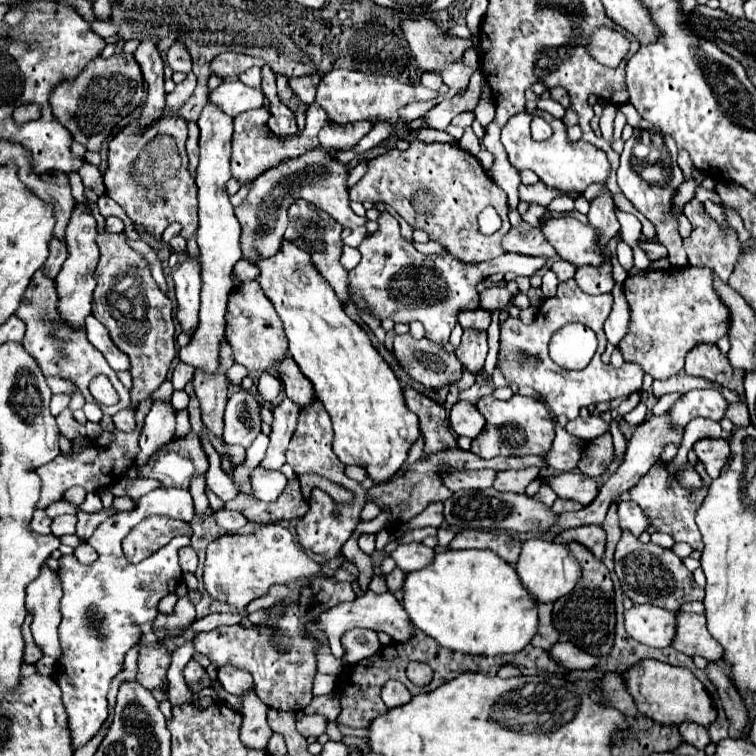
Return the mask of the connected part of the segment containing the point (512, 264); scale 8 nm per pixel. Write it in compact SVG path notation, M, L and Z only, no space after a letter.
M387 210L379 216L379 230L363 240L359 252L363 254L359 266L349 272L351 298L365 300L371 306L373 314L381 320L391 318L403 324L419 320L427 330L427 338L439 346L445 346L449 342L449 334L457 322L457 314L461 310L475 310L479 306L477 284L483 282L485 276L495 272L533 276L547 262L547 258L511 252L501 254L495 260L473 264L459 262L459 258L449 252L423 256L413 248L411 242L401 236L399 222Z

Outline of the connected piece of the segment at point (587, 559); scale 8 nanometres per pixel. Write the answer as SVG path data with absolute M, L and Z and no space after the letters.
M571 542L567 544L571 554L579 560L583 566L583 576L577 582L577 586L563 598L555 602L553 608L553 626L565 634L575 646L581 650L593 654L593 656L607 656L611 652L611 646L615 642L615 590L613 590L613 580L609 576L607 566L597 560L583 544Z

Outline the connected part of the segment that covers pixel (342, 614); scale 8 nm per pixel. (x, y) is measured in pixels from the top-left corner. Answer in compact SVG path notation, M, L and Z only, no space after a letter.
M367 590L363 596L355 598L353 602L343 602L337 604L335 608L323 612L319 616L319 620L315 622L317 628L321 628L327 638L329 638L329 646L335 658L343 656L343 646L341 646L341 636L351 630L351 628L369 628L369 630L377 630L377 632L385 632L389 634L395 642L409 642L413 638L413 628L411 628L411 620L409 614L405 614L403 606L391 596L391 593L375 594L371 590Z

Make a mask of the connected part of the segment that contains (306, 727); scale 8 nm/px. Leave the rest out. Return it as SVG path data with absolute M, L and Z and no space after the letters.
M311 714L311 716L303 716L301 720L297 720L297 730L309 738L309 736L321 736L325 734L327 728L327 718L321 714Z

